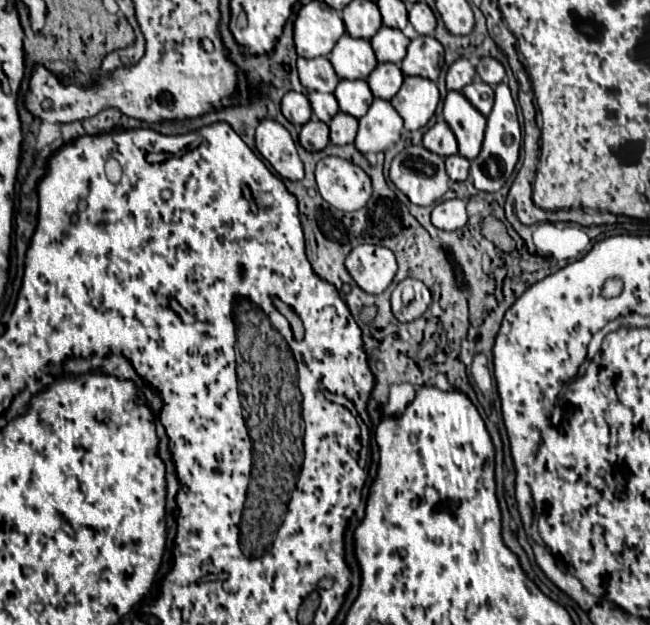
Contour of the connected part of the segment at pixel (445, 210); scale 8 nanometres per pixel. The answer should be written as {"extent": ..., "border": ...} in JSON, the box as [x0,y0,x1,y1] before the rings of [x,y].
{"extent":[432,199,468,231],"border":[[[448,199],[432,209],[432,225],[438,229],[446,229],[446,231],[462,229],[466,221],[468,221],[468,213],[466,213],[466,203],[462,199]]]}

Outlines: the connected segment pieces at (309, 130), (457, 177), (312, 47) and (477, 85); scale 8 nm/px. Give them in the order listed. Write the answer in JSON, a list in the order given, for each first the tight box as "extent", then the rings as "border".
[{"extent":[298,119,328,151],"border":[[[310,119],[306,125],[302,125],[298,141],[306,151],[320,151],[328,145],[328,125],[318,121],[318,119]]]},{"extent":[446,155,470,181],"border":[[[450,155],[450,157],[446,157],[446,171],[452,181],[464,181],[464,179],[468,179],[470,163],[462,155]]]},{"extent":[294,1,346,57],"border":[[[310,1],[300,7],[294,23],[294,43],[300,57],[326,57],[334,43],[346,33],[344,21],[338,11],[322,1]]]},{"extent":[462,79,494,117],"border":[[[476,79],[470,85],[466,85],[462,89],[462,95],[486,117],[492,111],[492,103],[494,103],[494,89],[490,85],[486,85],[484,81]]]}]

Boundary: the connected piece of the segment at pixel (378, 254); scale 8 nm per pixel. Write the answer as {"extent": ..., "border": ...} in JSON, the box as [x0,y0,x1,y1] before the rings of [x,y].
{"extent":[346,245,396,293],"border":[[[358,245],[348,255],[346,269],[366,293],[382,293],[396,275],[396,259],[386,247]]]}

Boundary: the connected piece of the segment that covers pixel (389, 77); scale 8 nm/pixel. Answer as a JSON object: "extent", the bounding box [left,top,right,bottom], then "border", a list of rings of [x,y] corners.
{"extent":[368,63,402,99],"border":[[[380,63],[368,77],[368,85],[370,85],[370,91],[374,93],[374,97],[380,97],[380,99],[392,99],[400,85],[402,85],[402,71],[398,69],[398,65],[394,63]]]}

